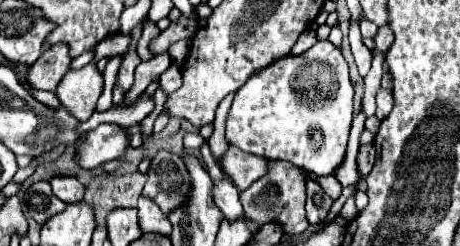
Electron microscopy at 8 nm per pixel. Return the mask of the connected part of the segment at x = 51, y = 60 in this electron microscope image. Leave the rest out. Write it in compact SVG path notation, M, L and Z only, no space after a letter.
M56 44L54 48L46 50L36 64L30 66L28 70L28 82L32 88L38 90L56 90L60 78L68 72L70 66L70 54L66 44Z

